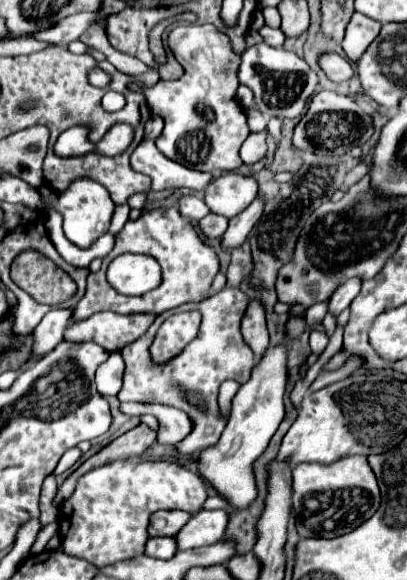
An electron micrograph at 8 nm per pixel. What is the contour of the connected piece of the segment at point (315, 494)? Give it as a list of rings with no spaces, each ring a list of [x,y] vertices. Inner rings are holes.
[[[352,455],[330,465],[300,463],[292,469],[292,503],[300,539],[340,537],[370,519],[380,505],[380,489],[366,455]]]

